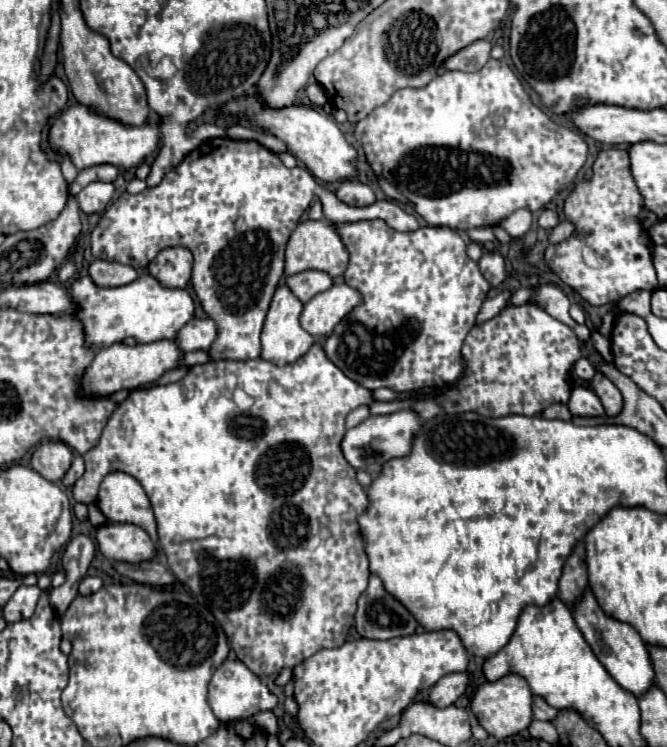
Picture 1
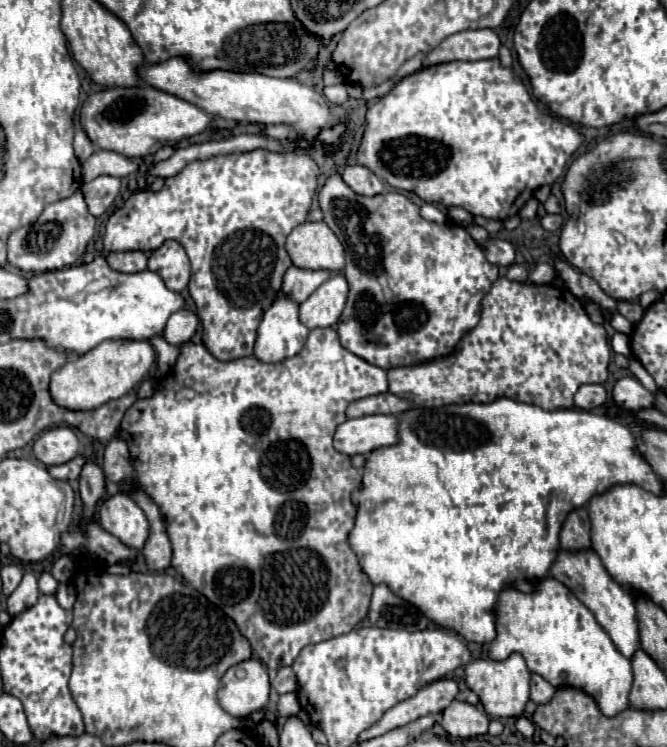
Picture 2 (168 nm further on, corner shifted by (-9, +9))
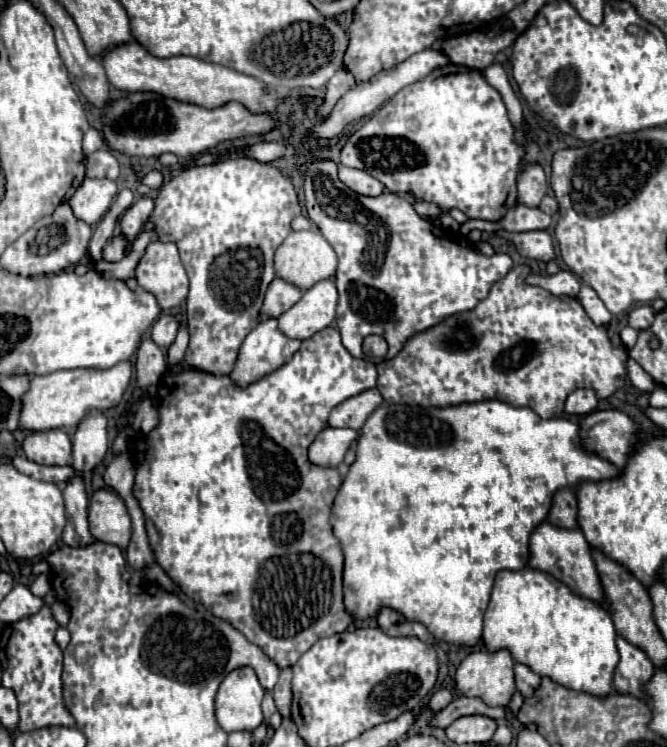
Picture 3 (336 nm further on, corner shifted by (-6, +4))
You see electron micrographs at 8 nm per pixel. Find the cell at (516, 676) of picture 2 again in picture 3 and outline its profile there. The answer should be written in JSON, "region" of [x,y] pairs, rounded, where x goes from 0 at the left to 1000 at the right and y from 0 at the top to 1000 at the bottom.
{"region":[[[757,869],[742,871],[742,874],[712,871],[712,874],[703,874],[694,882],[694,888],[685,893],[682,914],[685,914],[685,922],[700,933],[718,933],[733,946],[760,946],[763,938],[769,936],[769,930],[775,928],[769,893],[772,893],[772,885],[769,885],[766,874]]]}

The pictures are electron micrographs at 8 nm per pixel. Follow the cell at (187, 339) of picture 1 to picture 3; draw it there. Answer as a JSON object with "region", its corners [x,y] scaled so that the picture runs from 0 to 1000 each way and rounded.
{"region":[[[241,422],[226,438],[226,454],[238,465],[253,465],[265,451],[265,443],[268,443],[268,430],[259,422]]]}

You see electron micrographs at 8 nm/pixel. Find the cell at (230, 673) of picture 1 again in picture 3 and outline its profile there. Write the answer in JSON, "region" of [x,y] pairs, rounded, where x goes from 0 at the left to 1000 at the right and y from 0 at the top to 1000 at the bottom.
{"region":[[[376,893],[346,898],[322,933],[322,960],[328,971],[346,979],[379,979],[391,965],[391,938],[397,922],[391,920]]]}

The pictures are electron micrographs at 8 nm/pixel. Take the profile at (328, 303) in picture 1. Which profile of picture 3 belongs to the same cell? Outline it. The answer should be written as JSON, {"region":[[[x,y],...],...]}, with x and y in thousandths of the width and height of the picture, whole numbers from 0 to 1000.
{"region":[[[499,373],[478,376],[418,424],[418,440],[442,454],[463,454],[502,430],[505,384]]]}

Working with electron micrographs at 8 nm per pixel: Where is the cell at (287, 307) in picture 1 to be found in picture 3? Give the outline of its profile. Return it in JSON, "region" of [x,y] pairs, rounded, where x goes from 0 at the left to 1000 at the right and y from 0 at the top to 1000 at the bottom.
{"region":[[[400,424],[394,430],[388,430],[388,435],[367,451],[361,467],[358,467],[358,478],[355,478],[355,486],[352,486],[352,494],[346,497],[346,505],[352,513],[358,515],[373,515],[379,510],[385,510],[388,505],[400,502],[400,499],[409,499],[412,494],[418,494],[421,489],[427,489],[439,473],[445,473],[451,465],[451,456],[448,454],[436,454],[430,451],[418,435],[415,435],[415,427],[412,424]]]}

